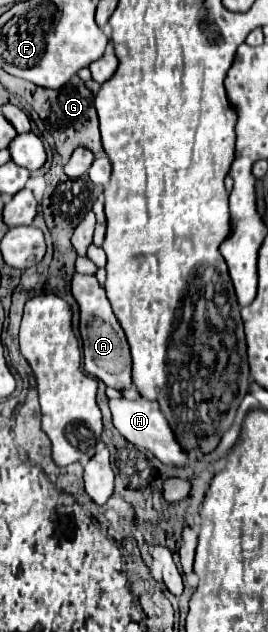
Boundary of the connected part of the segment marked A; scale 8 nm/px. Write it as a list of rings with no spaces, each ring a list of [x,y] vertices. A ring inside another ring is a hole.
[[[73,273],[71,293],[79,303],[79,333],[83,341],[83,367],[91,377],[101,379],[107,387],[129,389],[131,381],[131,355],[125,333],[111,309],[111,303],[105,297],[105,289],[99,285],[95,275]]]

